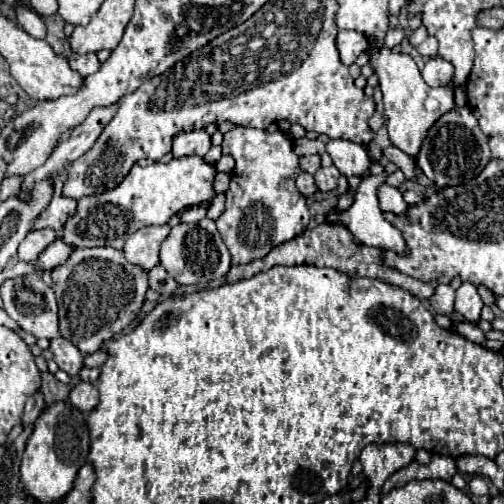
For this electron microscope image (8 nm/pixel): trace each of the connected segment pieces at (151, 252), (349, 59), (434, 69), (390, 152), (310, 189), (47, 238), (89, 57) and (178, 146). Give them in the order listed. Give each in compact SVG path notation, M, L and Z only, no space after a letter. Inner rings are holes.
M146 226L138 232L130 234L124 244L124 256L128 262L144 266L146 270L152 270L158 264L158 250L160 244L170 234L170 226Z
M340 30L336 44L338 44L338 52L340 52L340 60L350 66L356 62L358 54L362 54L364 50L368 50L370 46L370 38L356 32L356 30Z
M434 56L426 62L422 70L422 78L428 86L448 86L454 78L454 66L440 56Z
M388 146L388 148L384 150L384 156L386 156L390 162L394 162L394 164L404 172L406 180L416 180L418 166L416 166L414 158L410 158L408 154L404 154L402 150L396 150L394 146Z
M306 172L298 174L298 178L296 178L296 186L298 186L298 190L300 190L306 198L310 198L310 196L314 196L314 194L318 192L312 174L306 174Z
M54 230L30 232L18 246L18 258L24 260L24 262L36 260L54 240L56 240L56 232Z
M70 54L68 56L68 64L72 70L76 70L80 76L88 76L94 74L100 68L100 62L96 58L96 54Z
M194 130L194 132L180 132L174 138L172 144L172 154L174 158L182 158L182 156L204 156L210 148L210 136L204 130Z

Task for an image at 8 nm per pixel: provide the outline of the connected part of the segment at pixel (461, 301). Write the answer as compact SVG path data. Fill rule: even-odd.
M464 282L458 290L456 290L456 300L454 300L454 308L456 312L460 312L464 318L468 320L478 320L480 318L480 310L482 310L484 302L476 290L474 284Z

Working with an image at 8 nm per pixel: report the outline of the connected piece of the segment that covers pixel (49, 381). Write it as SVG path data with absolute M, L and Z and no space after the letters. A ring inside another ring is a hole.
M42 372L42 388L40 388L40 390L42 390L42 394L44 394L46 408L52 406L52 404L56 404L56 402L66 400L66 398L70 396L72 388L74 388L78 382L80 382L80 378L76 376L76 378L72 378L70 384L62 384L62 382L58 382L50 372Z

